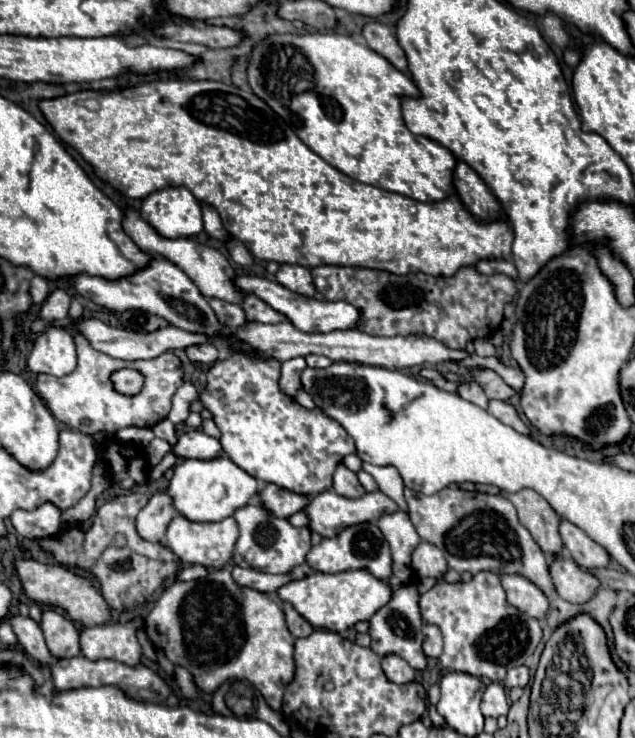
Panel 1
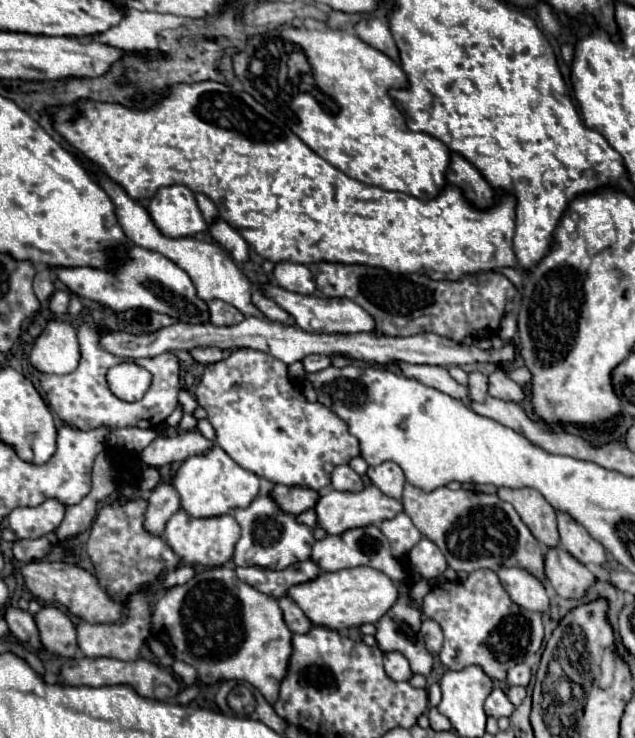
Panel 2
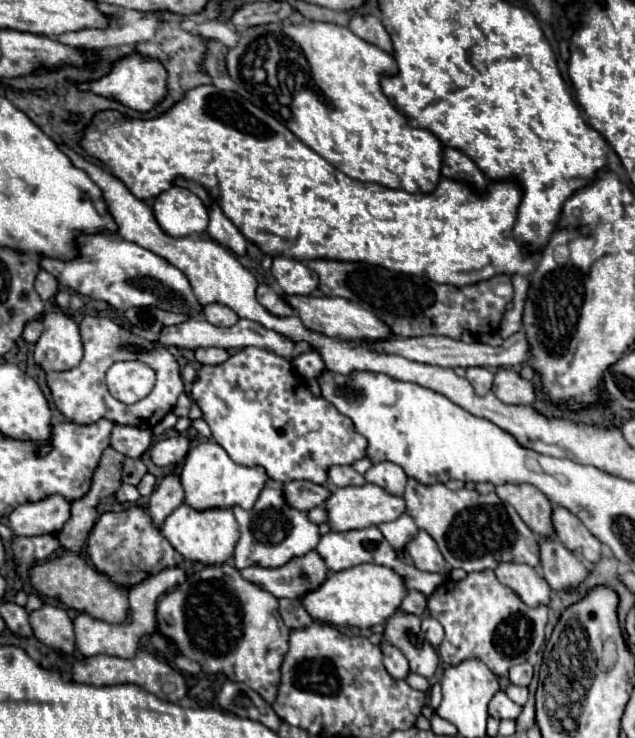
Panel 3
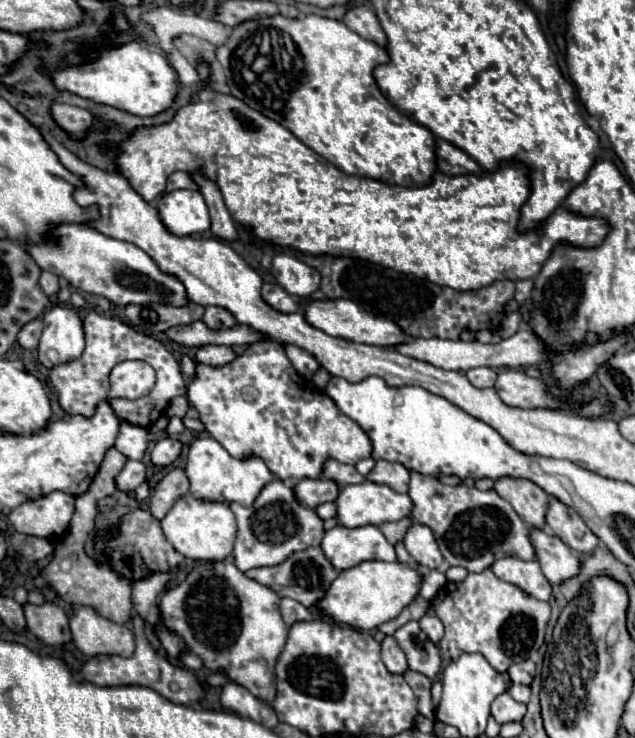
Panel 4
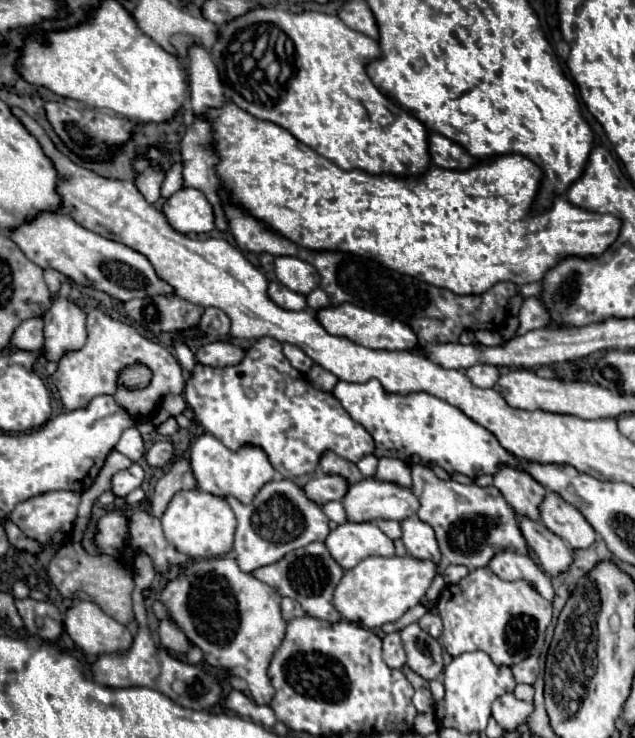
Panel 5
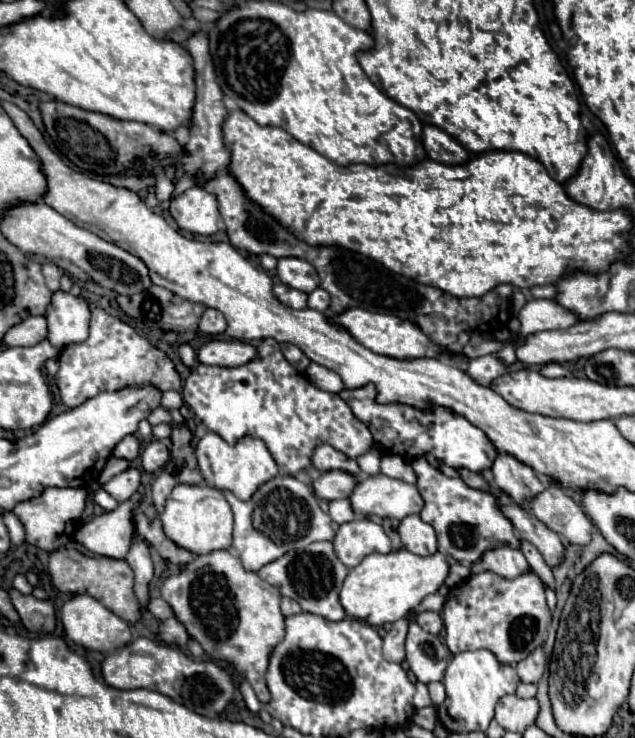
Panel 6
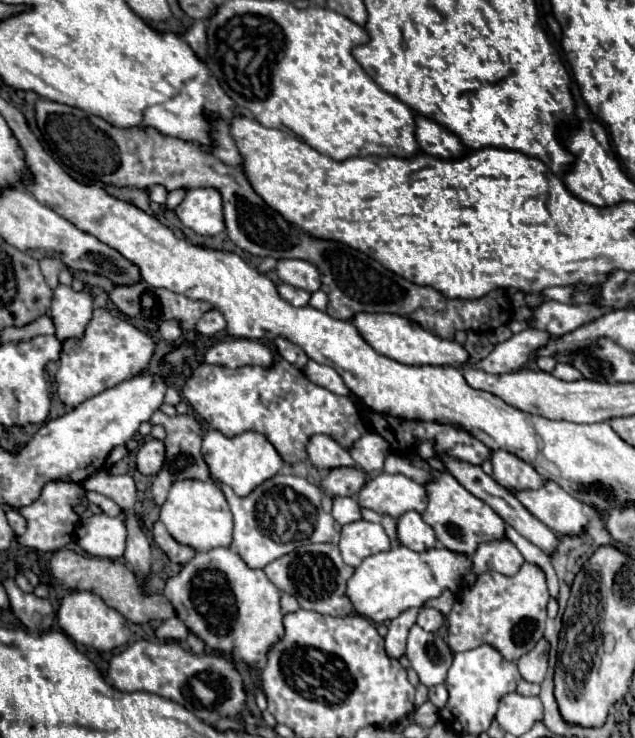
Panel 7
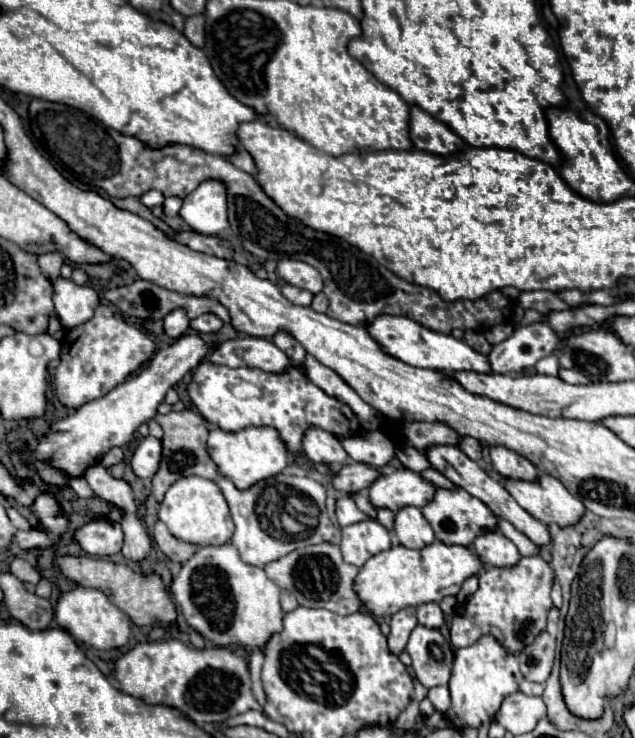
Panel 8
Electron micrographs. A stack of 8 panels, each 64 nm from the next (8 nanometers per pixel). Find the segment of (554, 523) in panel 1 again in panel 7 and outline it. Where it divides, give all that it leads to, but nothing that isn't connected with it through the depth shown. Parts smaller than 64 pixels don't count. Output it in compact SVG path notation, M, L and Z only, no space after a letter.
M494 450L490 460L494 466L494 480L508 490L538 488L544 482L528 462L506 450Z

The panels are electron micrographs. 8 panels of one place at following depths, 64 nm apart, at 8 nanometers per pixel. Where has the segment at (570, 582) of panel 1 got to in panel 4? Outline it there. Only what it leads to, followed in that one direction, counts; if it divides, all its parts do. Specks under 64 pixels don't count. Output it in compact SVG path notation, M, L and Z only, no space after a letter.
M532 528L530 540L536 550L536 558L542 566L542 572L550 580L550 584L558 584L578 574L578 566L580 566L578 554L570 550L558 536L548 532L546 528L544 530Z

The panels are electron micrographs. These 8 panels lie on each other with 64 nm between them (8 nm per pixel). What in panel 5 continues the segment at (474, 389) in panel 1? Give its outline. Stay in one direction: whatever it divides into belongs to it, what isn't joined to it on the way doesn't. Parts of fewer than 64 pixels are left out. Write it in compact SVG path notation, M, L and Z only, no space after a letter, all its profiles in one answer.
M474 364L466 370L466 376L480 388L492 388L500 378L500 370L492 364Z

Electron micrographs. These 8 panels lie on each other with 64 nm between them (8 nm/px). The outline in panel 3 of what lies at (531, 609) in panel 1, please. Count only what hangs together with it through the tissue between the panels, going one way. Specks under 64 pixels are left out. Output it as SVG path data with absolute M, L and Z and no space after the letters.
M500 562L494 574L502 584L510 586L528 606L548 604L550 586L542 578L538 566L518 564L518 562Z

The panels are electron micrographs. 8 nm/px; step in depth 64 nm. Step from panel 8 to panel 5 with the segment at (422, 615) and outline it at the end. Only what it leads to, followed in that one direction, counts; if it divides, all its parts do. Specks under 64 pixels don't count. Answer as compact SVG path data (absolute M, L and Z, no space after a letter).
M426 612L426 614L418 620L418 624L420 624L422 630L426 630L426 632L428 632L430 636L434 636L434 638L438 638L440 632L442 632L442 620L440 620L440 616L438 616L436 612Z

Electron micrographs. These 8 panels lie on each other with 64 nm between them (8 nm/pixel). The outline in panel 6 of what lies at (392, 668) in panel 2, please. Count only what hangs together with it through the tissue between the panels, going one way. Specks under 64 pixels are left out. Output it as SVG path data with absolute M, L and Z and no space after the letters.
M400 618L392 624L392 630L384 636L384 658L390 662L402 662L404 660L404 640L408 632L410 620Z

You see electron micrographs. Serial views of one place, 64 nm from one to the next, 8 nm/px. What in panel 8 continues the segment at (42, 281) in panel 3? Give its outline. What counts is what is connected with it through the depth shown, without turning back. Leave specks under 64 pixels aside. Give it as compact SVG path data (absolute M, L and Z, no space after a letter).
M46 252L46 254L42 254L42 256L38 258L38 262L40 262L40 266L42 266L42 272L54 282L54 278L60 276L60 266L62 266L64 258L62 258L60 252Z

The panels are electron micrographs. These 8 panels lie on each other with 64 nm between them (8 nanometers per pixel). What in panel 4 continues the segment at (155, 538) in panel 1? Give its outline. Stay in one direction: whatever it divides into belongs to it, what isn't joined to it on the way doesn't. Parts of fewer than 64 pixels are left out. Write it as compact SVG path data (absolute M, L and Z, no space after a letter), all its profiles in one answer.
M172 468L154 488L150 498L150 512L154 514L154 518L162 520L166 512L172 508L172 504L188 492L190 492L190 482L186 472L182 468Z

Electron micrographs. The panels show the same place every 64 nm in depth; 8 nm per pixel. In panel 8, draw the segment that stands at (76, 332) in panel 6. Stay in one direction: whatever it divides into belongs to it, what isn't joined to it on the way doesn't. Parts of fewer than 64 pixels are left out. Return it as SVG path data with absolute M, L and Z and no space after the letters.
M58 278L54 282L54 308L66 330L88 322L98 304L98 292L90 284L78 286L74 280L66 278Z

